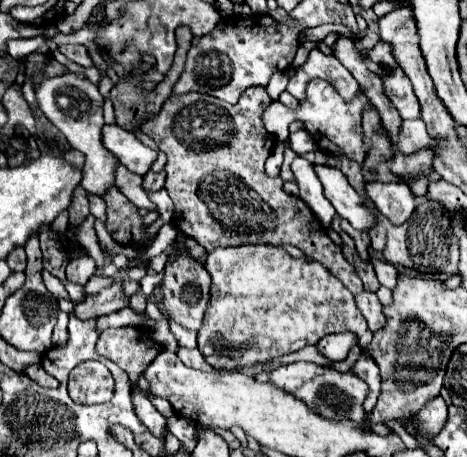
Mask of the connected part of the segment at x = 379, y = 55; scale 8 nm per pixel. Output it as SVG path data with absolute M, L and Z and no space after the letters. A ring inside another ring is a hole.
M378 42L378 44L370 50L370 54L372 54L372 60L374 60L376 64L380 64L380 66L384 66L384 68L398 68L398 62L396 62L396 58L392 56L392 46L390 46L390 44Z

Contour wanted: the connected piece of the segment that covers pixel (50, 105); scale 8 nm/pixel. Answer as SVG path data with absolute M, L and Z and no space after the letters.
M64 74L56 76L52 80L44 80L40 88L36 90L38 106L40 110L48 116L48 120L66 136L68 144L86 156L84 164L84 178L82 186L84 190L102 196L112 184L114 184L114 168L116 168L116 158L102 146L100 142L100 128L104 126L102 120L102 104L104 98L98 90L96 84L90 80L78 78L78 74Z

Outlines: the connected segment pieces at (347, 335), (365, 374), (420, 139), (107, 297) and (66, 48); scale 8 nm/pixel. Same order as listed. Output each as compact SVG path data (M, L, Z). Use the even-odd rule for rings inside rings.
M342 332L342 334L328 334L322 338L322 342L318 344L320 352L332 360L344 360L348 356L348 352L352 350L352 346L356 344L358 336L352 332Z
M360 356L358 362L352 366L352 372L358 374L362 380L366 380L366 384L370 386L370 394L364 402L364 410L370 412L380 394L380 370L376 368L376 362L370 356Z
M404 120L398 142L391 142L393 152L402 152L403 154L413 154L418 150L428 148L428 134L424 128L424 120Z
M116 282L114 286L104 288L104 290L100 290L94 296L88 296L86 302L76 304L74 316L80 318L80 320L90 320L90 318L98 318L102 314L112 314L112 312L128 306L128 298L122 296L120 286L122 284Z
M62 44L62 46L58 46L58 48L60 48L60 52L62 52L68 60L72 60L72 62L76 62L76 64L80 64L80 66L84 66L84 68L94 66L92 60L90 60L90 54L88 54L88 48L86 48L86 46L82 46L82 44Z

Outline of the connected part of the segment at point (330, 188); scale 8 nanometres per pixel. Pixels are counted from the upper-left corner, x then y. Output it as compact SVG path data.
M314 164L314 168L316 176L322 182L324 194L336 208L338 216L346 218L358 230L368 230L374 224L374 216L366 210L364 202L358 198L346 176L338 168L330 168L326 164Z

